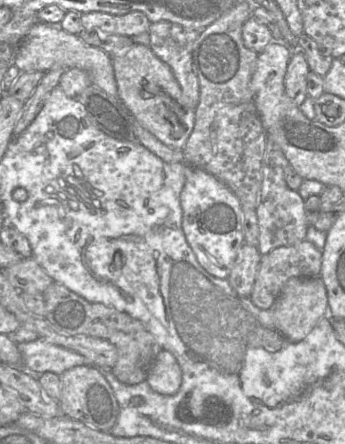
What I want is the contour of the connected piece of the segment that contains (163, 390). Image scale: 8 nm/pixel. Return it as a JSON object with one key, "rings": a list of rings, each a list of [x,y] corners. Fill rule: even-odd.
{"rings":[[[162,349],[145,380],[151,389],[162,395],[174,395],[182,383],[182,370],[175,356]]]}

